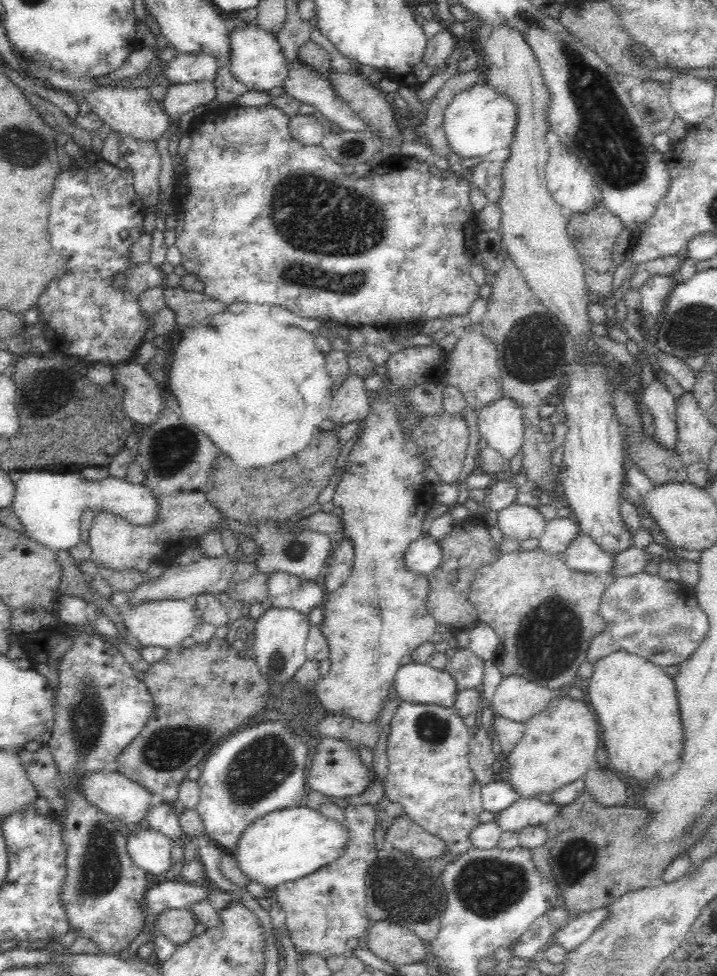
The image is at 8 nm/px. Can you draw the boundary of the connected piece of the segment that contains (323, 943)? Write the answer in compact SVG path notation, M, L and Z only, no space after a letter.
M348 804L343 808L348 844L334 862L314 870L309 876L280 884L272 891L273 899L277 899L286 912L285 933L301 960L308 954L325 960L341 956L347 949L348 940L357 938L362 942L372 926L367 914L365 881L368 866L376 860L377 855L373 832L379 819L373 805Z

